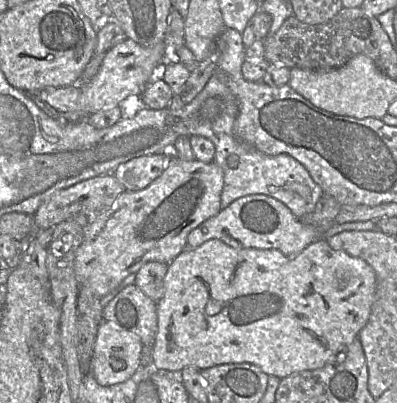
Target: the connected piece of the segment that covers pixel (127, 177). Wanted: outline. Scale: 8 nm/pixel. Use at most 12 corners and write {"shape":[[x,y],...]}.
{"shape":[[170,155],[133,158],[113,175],[126,191],[148,187],[167,167]]}

